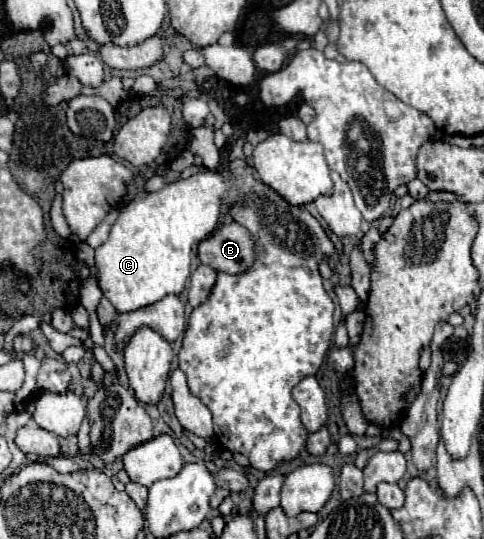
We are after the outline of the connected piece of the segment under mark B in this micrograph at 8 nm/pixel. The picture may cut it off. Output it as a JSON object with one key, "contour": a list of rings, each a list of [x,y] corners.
{"contour":[[[224,222],[198,244],[198,258],[214,270],[240,274],[254,262],[254,242],[244,226]]]}

